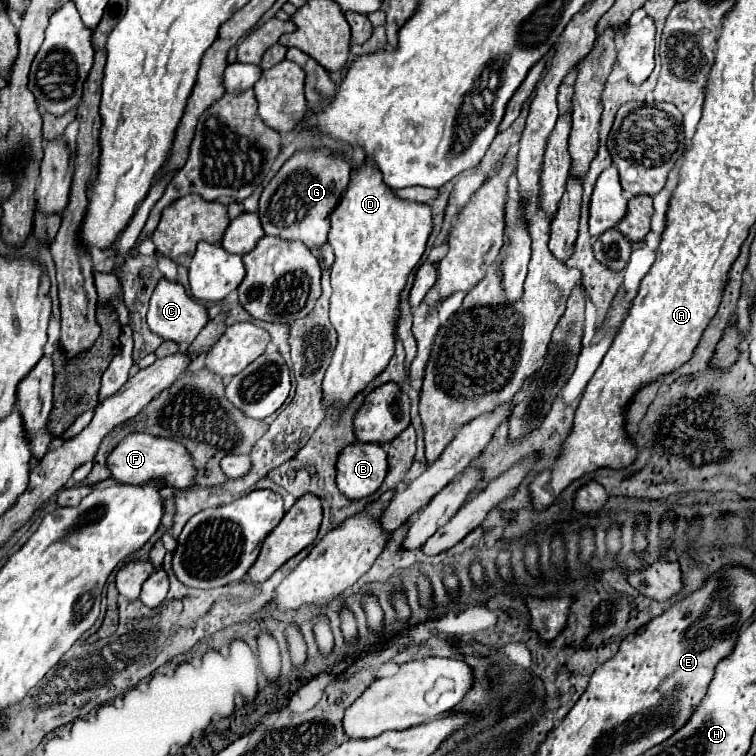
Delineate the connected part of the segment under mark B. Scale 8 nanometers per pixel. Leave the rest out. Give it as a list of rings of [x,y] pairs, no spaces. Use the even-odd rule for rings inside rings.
[[[352,444],[344,448],[338,460],[338,488],[348,500],[360,500],[374,494],[386,474],[388,456],[380,444]]]

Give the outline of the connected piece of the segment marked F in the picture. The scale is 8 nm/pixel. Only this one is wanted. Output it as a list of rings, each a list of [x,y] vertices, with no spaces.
[[[130,434],[126,436],[114,452],[108,456],[108,468],[112,476],[122,484],[148,484],[150,480],[164,480],[164,486],[188,490],[194,484],[196,468],[188,450],[176,440],[158,438],[150,434]]]

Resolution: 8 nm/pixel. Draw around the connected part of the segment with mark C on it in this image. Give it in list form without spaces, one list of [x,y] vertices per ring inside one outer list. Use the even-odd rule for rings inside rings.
[[[166,278],[160,280],[160,284],[156,286],[150,298],[150,308],[148,308],[148,328],[154,334],[158,334],[164,340],[172,340],[172,342],[188,346],[198,336],[198,332],[206,326],[206,322],[208,322],[206,308],[194,298],[190,298],[182,284],[168,282]]]

